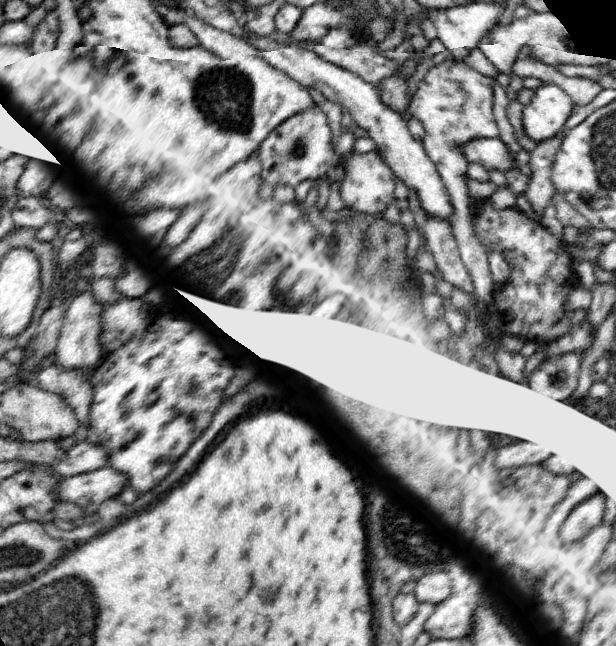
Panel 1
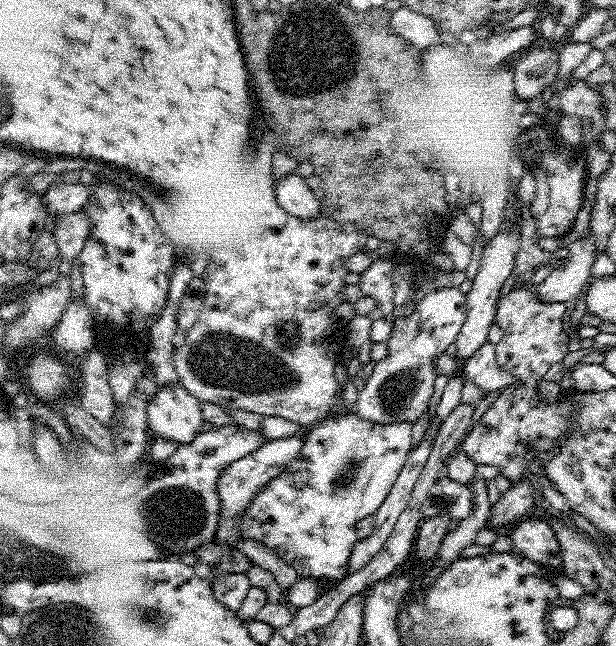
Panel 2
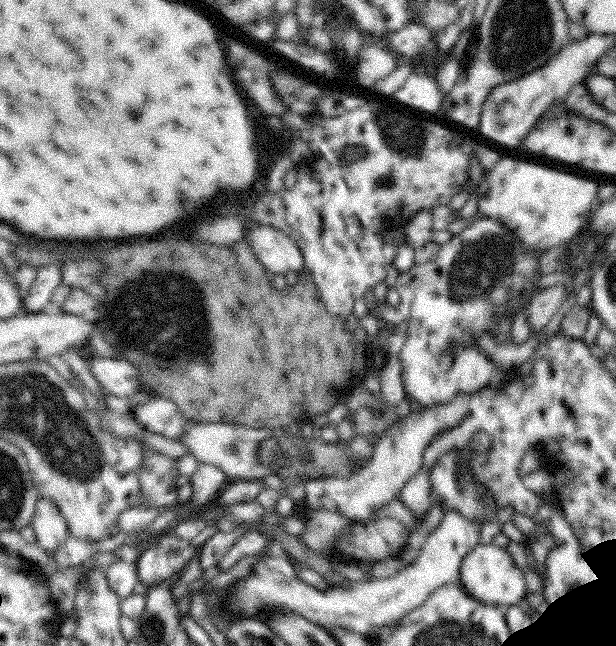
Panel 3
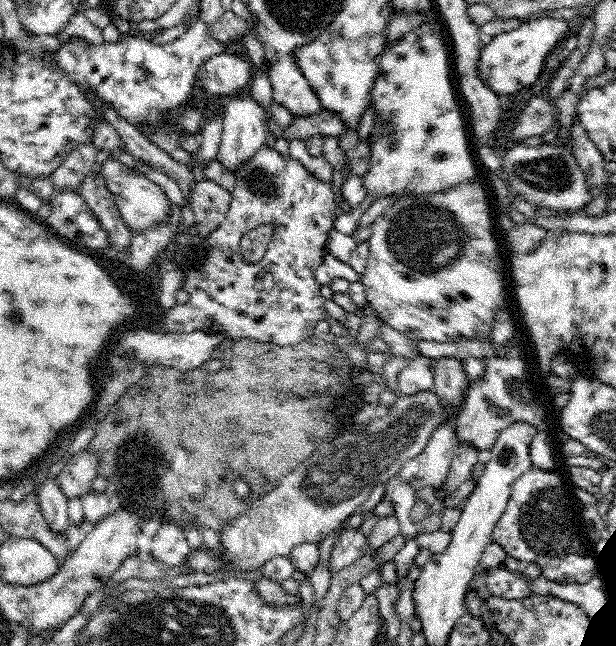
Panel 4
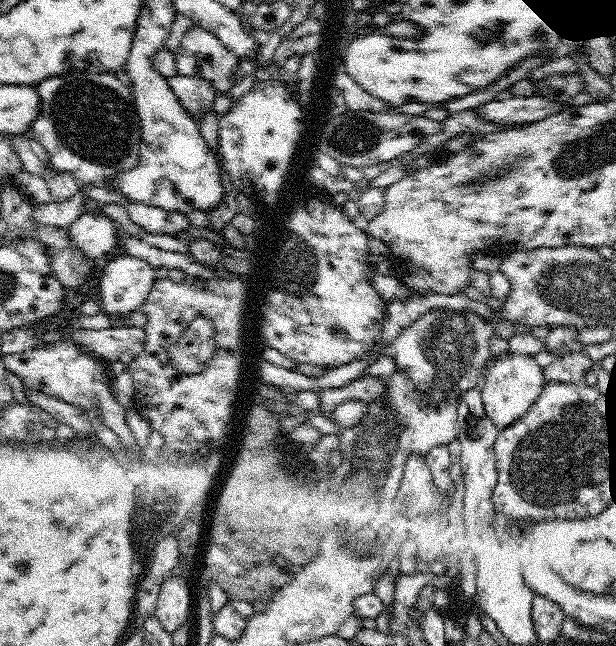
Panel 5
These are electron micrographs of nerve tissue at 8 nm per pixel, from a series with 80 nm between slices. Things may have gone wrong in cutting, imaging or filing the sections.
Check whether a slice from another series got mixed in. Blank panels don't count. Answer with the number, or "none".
none

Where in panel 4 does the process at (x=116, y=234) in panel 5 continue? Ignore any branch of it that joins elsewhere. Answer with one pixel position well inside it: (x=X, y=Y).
(x=224, y=73)

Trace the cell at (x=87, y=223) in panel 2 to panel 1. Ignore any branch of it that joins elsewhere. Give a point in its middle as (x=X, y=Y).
(x=83, y=457)

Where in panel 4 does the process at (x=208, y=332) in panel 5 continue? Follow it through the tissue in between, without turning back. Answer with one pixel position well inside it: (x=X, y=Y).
(x=254, y=244)

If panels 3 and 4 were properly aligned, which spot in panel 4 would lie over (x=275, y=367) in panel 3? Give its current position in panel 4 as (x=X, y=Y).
(x=250, y=419)

